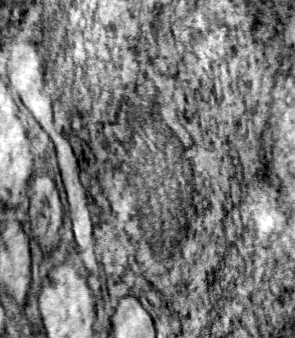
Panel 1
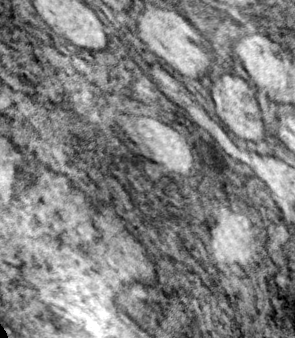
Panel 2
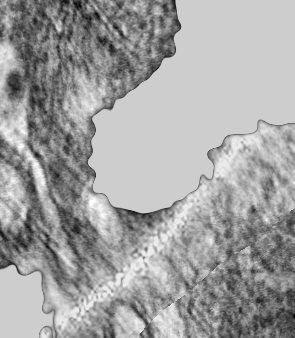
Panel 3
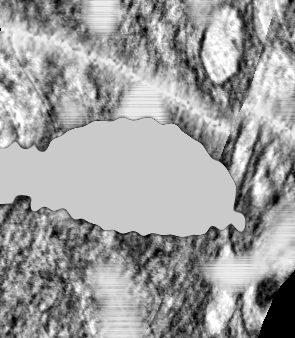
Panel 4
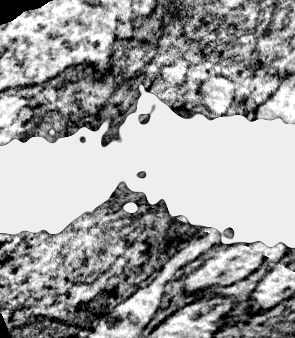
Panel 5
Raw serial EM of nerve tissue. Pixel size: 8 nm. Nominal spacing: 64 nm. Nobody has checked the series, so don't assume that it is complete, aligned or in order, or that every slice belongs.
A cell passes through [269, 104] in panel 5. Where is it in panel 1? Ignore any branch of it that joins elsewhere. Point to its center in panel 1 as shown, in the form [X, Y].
[134, 329]

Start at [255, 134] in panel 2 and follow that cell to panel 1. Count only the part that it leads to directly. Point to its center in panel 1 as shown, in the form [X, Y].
[47, 210]

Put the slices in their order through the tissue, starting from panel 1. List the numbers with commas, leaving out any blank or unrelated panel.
1, 4, 5, 3, 2

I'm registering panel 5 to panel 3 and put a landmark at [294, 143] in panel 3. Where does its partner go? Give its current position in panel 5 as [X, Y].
[58, 22]

